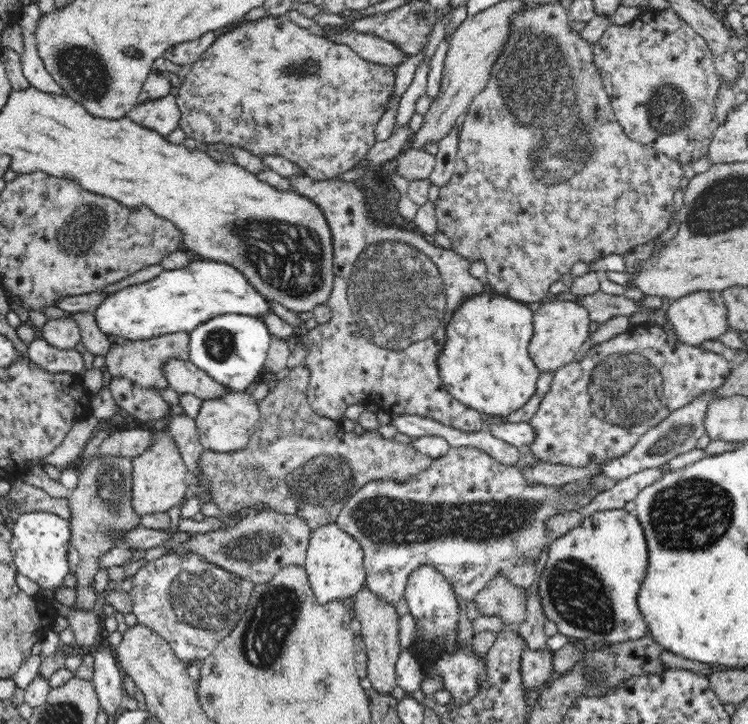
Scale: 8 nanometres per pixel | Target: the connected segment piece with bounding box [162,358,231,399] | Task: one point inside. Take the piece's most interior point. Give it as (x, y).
(183, 376)

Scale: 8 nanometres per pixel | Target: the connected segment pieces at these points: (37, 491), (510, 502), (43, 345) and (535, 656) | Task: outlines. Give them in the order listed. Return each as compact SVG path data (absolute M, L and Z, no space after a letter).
M18 479L10 483L11 489L6 497L18 505L20 514L35 511L50 512L67 521L71 518L72 509L70 509L70 501L66 497L53 498L42 488L24 480Z
M451 447L449 451L442 455L440 458L434 459L432 464L426 470L420 471L417 475L409 476L406 479L394 479L386 478L382 480L375 480L367 482L356 494L354 494L346 505L339 512L337 516L337 525L352 538L356 539L362 547L364 556L363 562L365 565L365 582L364 587L370 589L370 593L378 595L380 601L386 601L390 605L396 605L400 598L405 596L406 583L409 581L409 576L419 566L428 565L434 567L438 572L444 575L444 578L453 586L453 591L471 606L475 606L475 598L480 594L481 590L493 581L493 578L502 575L506 577L514 587L528 590L534 584L536 576L540 575L538 570L539 555L544 551L548 552L548 546L550 546L553 538L547 522L549 518L556 517L558 515L565 515L566 513L582 512L586 506L590 506L593 500L598 496L598 493L607 491L608 486L613 485L613 481L609 481L607 487L598 490L594 488L586 488L586 490L574 490L574 492L567 492L563 490L563 487L556 486L544 486L542 484L530 484L526 482L523 471L519 467L506 466L496 462L490 455L484 451L478 450L472 447Z
M39 338L28 343L26 358L47 373L79 373L85 370L84 356L74 349L59 349Z
M526 648L520 654L520 677L522 684L529 689L545 687L556 674L552 671L552 655L548 650L544 654Z

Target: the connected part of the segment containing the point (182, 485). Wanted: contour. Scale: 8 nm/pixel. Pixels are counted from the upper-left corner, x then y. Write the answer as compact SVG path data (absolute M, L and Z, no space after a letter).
M164 428L154 431L157 435L153 445L140 456L131 459L133 462L132 505L135 513L140 516L168 513L173 506L183 503L184 494L190 483L189 468L182 455L178 453L176 443L166 435Z

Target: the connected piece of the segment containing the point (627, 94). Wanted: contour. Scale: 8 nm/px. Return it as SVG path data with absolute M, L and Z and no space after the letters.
M672 9L648 10L626 26L615 23L593 45L593 57L614 116L633 141L652 147L680 163L696 162L708 152L712 130L686 130L692 122L706 122L715 115L721 76L708 43Z

